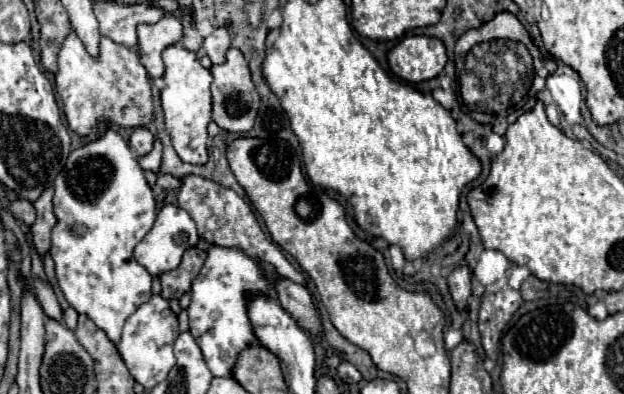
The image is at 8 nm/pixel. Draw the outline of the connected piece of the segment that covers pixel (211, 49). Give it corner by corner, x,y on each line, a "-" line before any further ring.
217,28
211,36
203,40
203,48
213,64
225,62
225,52
229,50
229,46
231,46
231,38
229,38
227,28

